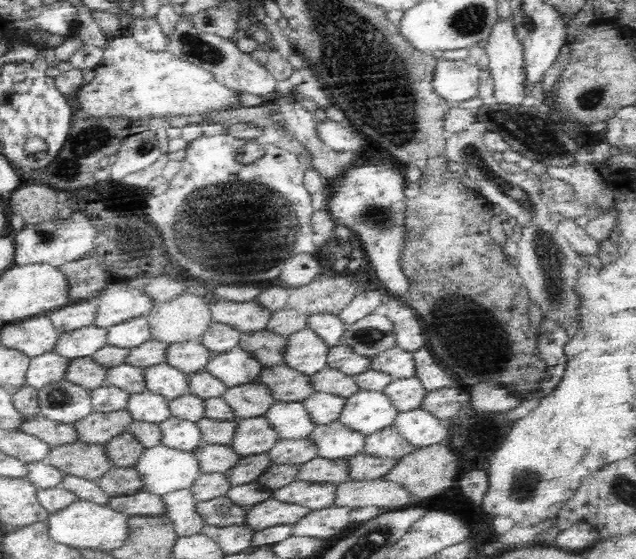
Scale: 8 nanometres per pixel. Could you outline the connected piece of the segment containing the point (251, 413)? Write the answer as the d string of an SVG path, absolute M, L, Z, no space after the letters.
M260 381L227 388L222 396L240 420L263 417L277 402L272 390Z

